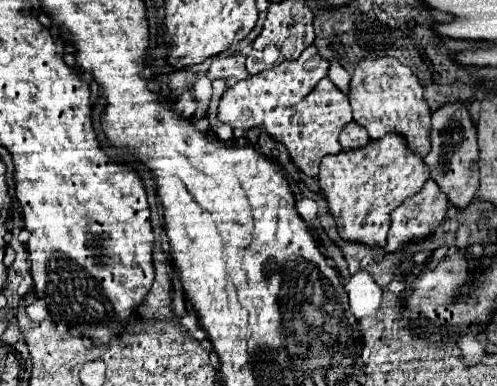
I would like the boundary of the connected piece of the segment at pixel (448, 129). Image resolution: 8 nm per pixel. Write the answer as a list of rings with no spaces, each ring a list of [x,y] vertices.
[[[445,103],[431,115],[431,151],[423,159],[431,167],[431,179],[443,189],[457,209],[465,209],[479,189],[477,127],[467,103]]]

